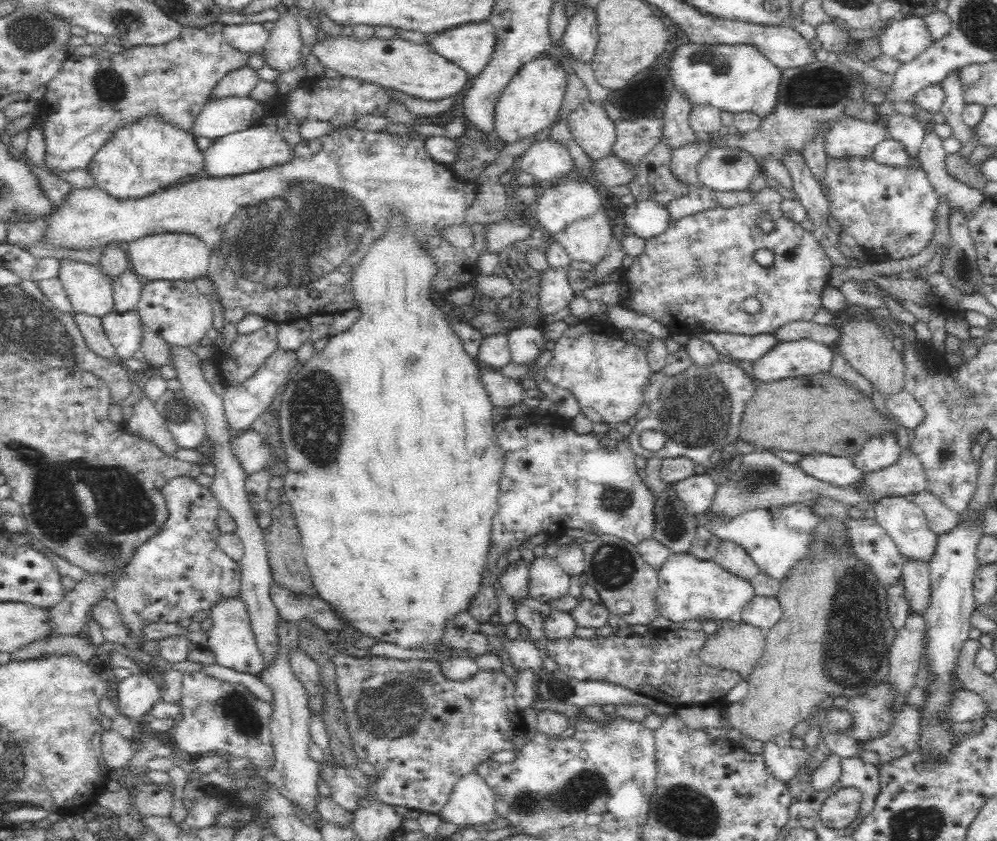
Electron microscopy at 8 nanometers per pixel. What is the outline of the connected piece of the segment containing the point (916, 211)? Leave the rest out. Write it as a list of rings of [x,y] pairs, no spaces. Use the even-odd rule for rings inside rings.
[[[827,155],[823,170],[821,189],[827,198],[830,216],[838,222],[841,230],[850,235],[866,252],[869,263],[882,263],[886,260],[902,260],[920,254],[934,238],[935,214],[938,208],[938,193],[920,167],[892,166],[878,162],[874,155],[832,157]]]

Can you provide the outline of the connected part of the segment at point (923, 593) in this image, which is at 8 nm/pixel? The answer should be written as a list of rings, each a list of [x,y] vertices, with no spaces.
[[[905,560],[901,578],[904,581],[909,612],[923,615],[929,607],[931,597],[929,565]]]

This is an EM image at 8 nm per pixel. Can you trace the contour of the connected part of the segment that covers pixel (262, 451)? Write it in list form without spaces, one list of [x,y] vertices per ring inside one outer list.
[[[249,429],[242,434],[235,434],[229,440],[232,456],[237,458],[246,476],[262,470],[268,462],[269,446],[261,438]]]

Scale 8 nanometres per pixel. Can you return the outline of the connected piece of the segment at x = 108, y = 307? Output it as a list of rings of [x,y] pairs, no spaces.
[[[66,258],[60,262],[58,278],[71,301],[72,311],[102,318],[113,312],[113,286],[98,265]]]

